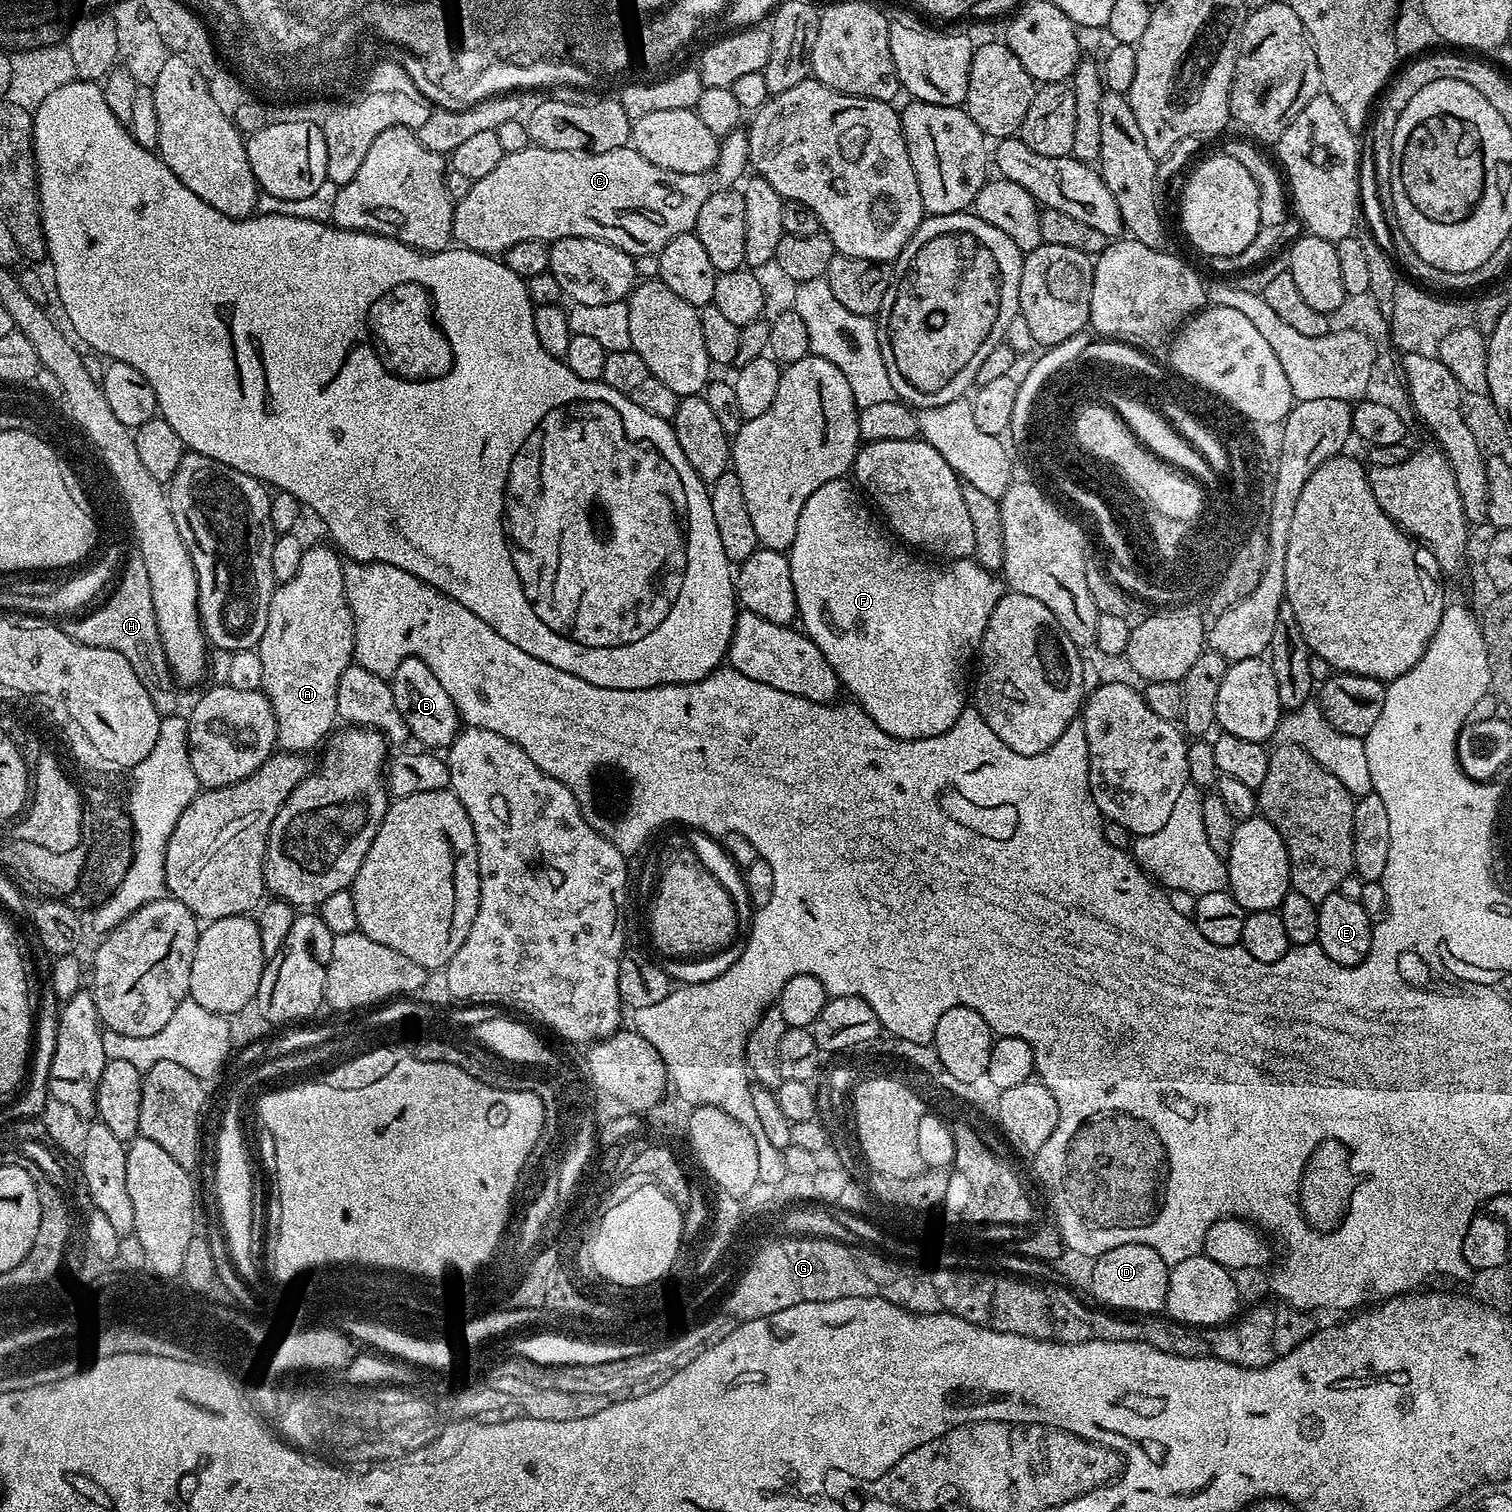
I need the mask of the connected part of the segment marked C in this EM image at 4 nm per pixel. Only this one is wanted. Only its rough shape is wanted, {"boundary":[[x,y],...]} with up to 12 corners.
{"boundary":[[748,133],[702,174],[631,146],[507,153],[455,201],[461,248],[593,236],[633,258],[739,185]]}

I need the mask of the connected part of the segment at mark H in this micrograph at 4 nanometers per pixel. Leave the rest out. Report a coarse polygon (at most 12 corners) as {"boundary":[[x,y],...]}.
{"boundary":[[132,554],[93,612],[63,621],[84,646],[118,650],[162,718],[181,711],[146,562]]}

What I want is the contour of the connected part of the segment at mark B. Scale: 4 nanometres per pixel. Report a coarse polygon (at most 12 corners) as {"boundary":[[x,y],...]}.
{"boundary":[[403,659],[389,679],[409,735],[430,750],[462,721],[430,666]]}

